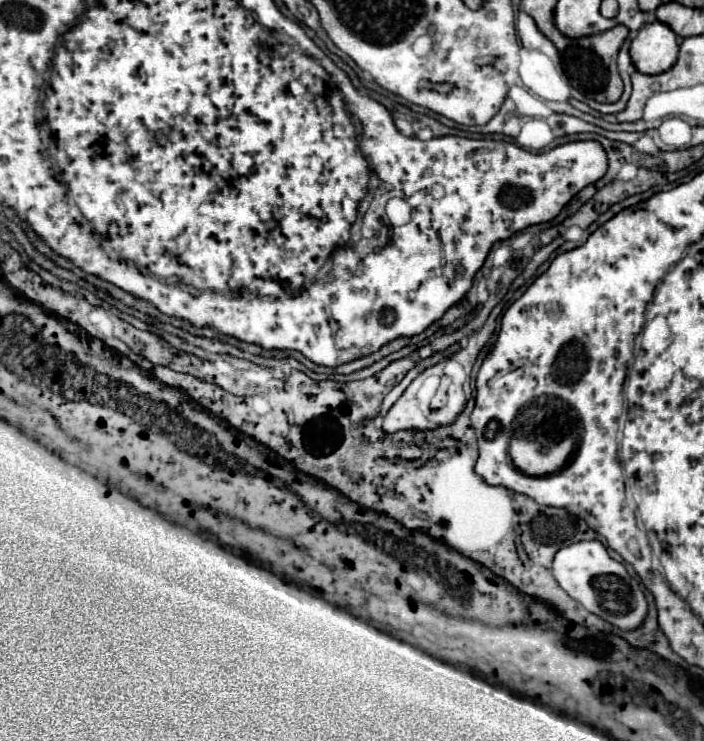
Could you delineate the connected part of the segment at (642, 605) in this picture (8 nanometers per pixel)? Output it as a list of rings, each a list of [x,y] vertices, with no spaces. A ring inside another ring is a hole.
[[[578,541],[568,547],[562,547],[552,565],[558,585],[590,613],[602,617],[622,631],[634,631],[642,627],[648,615],[648,601],[638,581],[632,579],[626,567],[614,561],[600,541]]]

